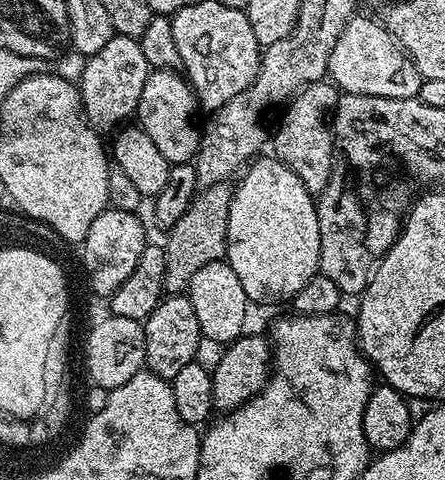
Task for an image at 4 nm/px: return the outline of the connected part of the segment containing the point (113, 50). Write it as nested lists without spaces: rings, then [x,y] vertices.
[[[114,34],[98,54],[85,59],[78,81],[80,100],[84,104],[84,118],[97,134],[111,133],[135,117],[149,71],[140,41],[134,36]]]

